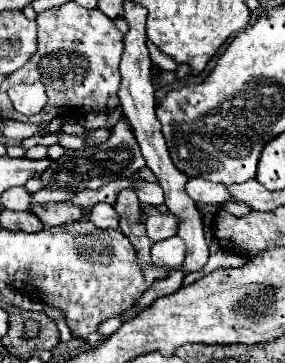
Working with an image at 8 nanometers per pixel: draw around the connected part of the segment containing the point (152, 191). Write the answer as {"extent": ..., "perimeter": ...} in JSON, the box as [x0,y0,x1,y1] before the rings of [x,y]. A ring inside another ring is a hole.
{"extent":[135,181,163,207],"perimeter":[[[141,181],[141,185],[137,185],[137,187],[141,187],[141,189],[135,191],[137,197],[139,197],[139,201],[143,201],[143,203],[151,203],[151,205],[155,205],[155,207],[163,203],[163,191],[161,191],[161,187],[159,187],[157,183]]]}

